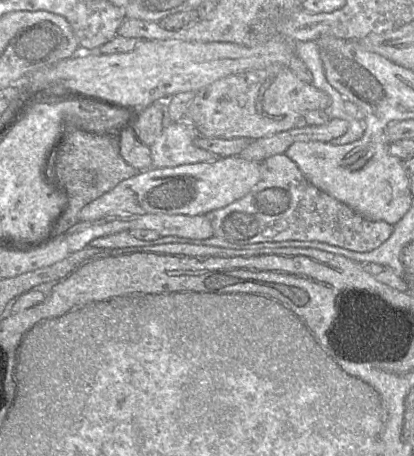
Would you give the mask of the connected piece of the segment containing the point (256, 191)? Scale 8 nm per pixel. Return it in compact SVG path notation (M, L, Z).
M286 153L264 160L261 163L260 172L260 180L249 193L223 208L205 214L212 224L215 236L230 243L240 242L239 244L244 245L290 240L318 241L355 252L368 252L379 247L393 231L394 226L389 223L368 220L348 205L316 188Z

